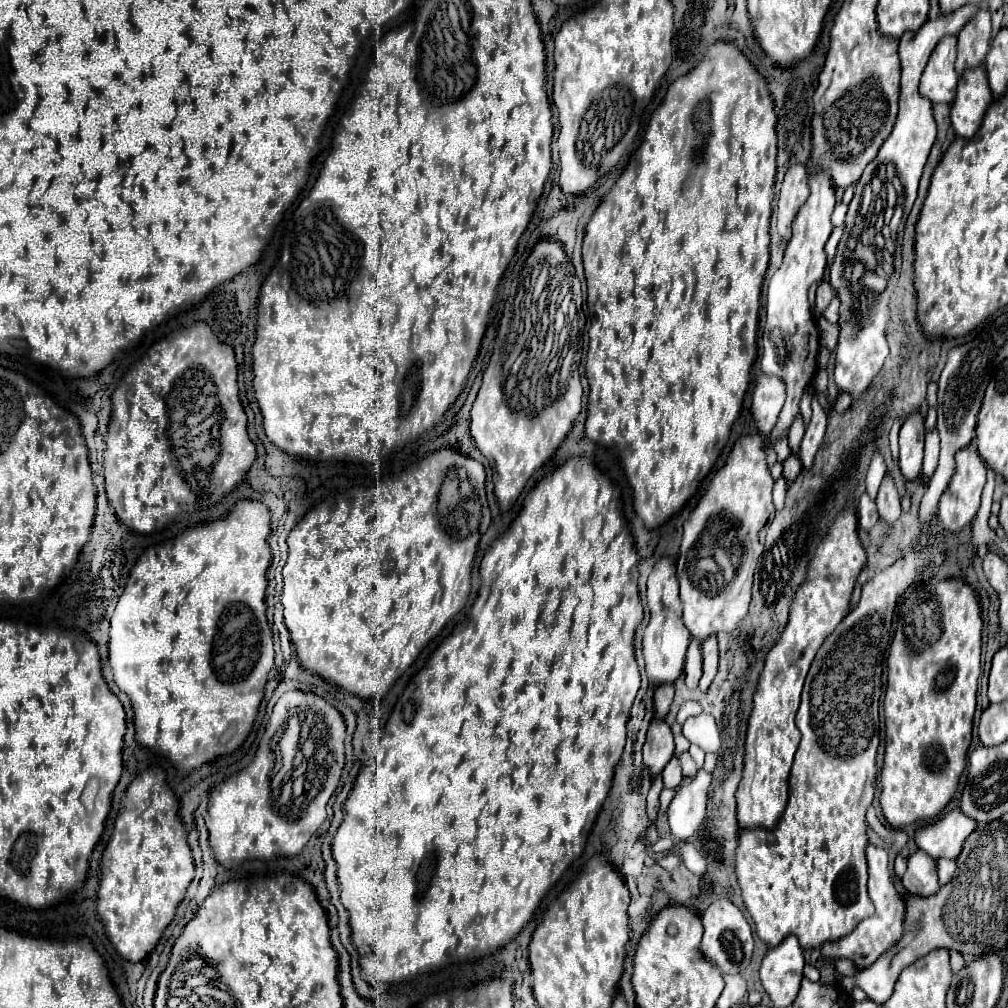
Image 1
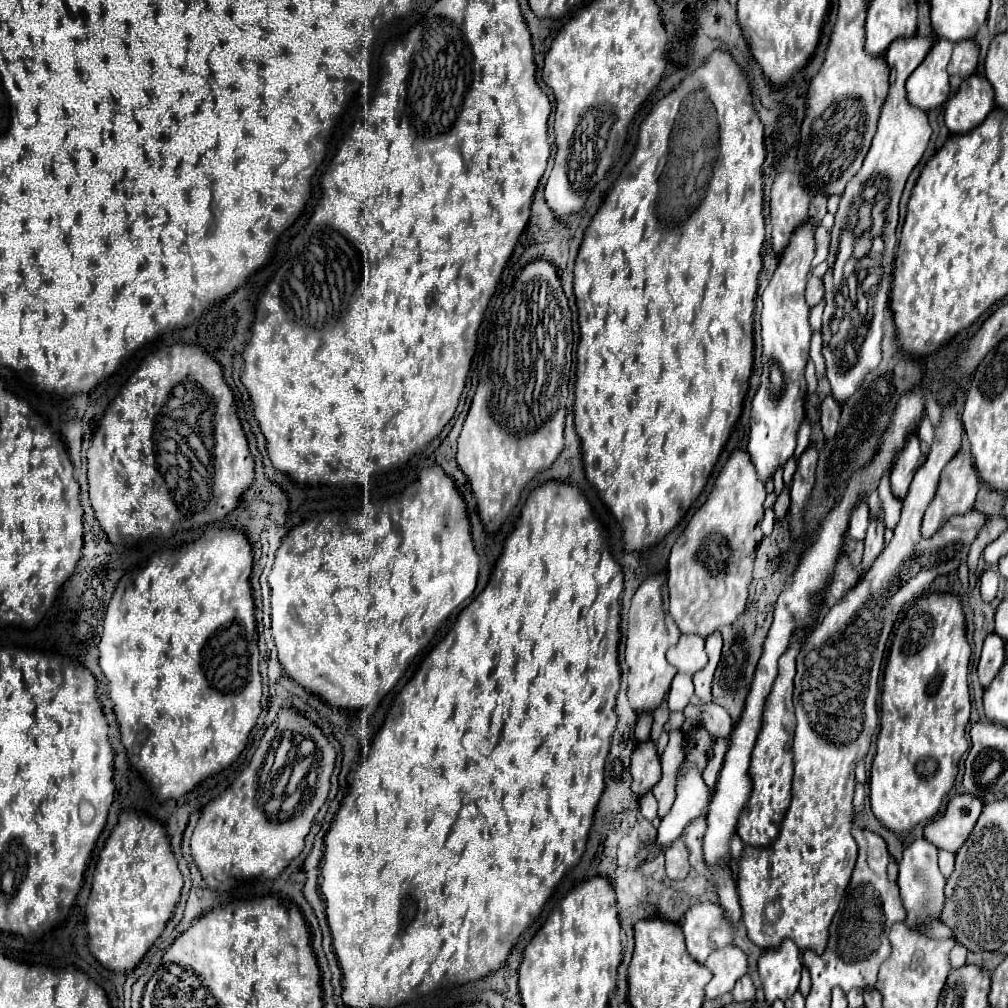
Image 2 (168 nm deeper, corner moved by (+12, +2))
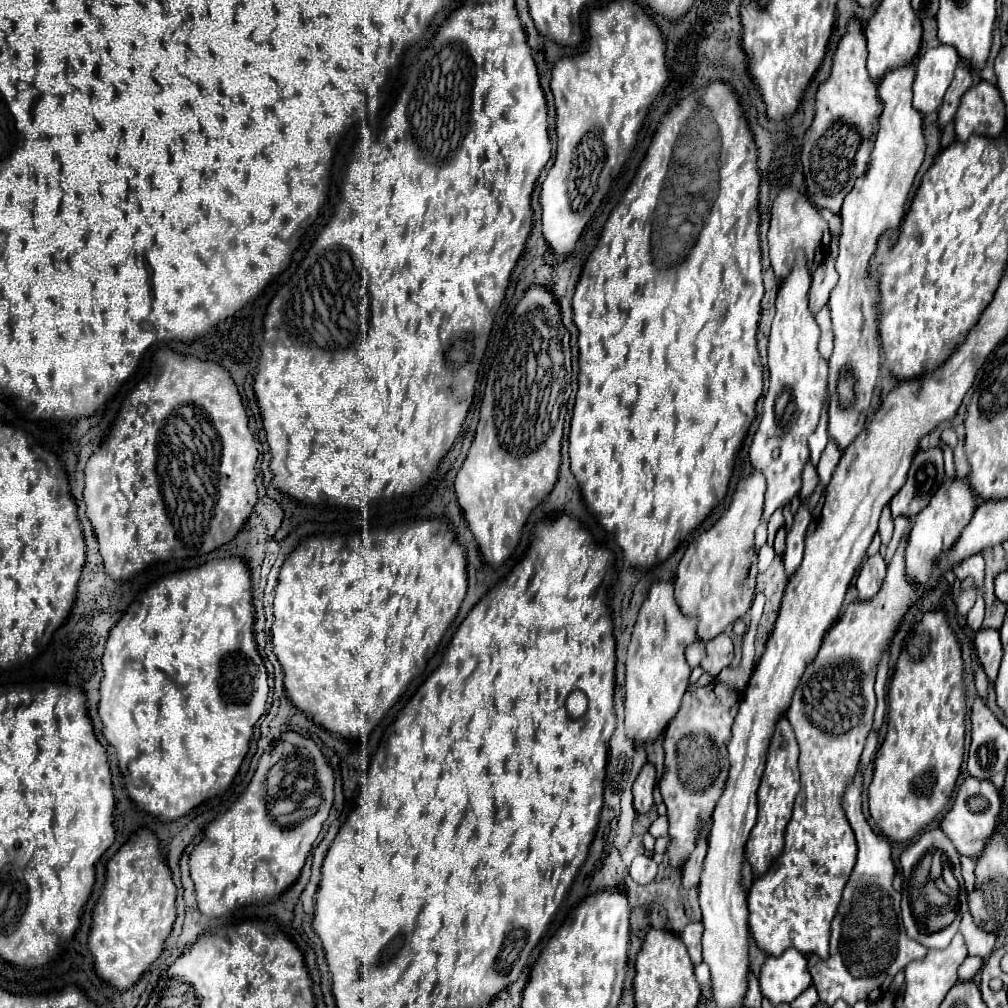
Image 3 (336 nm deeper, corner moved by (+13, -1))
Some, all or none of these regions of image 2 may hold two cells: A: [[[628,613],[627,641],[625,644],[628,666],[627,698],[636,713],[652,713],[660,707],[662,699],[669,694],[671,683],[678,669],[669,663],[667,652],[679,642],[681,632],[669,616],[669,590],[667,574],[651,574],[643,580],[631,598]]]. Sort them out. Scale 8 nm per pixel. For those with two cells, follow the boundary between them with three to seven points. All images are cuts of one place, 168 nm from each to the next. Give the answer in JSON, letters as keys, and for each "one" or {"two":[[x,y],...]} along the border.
{"A":"one"}

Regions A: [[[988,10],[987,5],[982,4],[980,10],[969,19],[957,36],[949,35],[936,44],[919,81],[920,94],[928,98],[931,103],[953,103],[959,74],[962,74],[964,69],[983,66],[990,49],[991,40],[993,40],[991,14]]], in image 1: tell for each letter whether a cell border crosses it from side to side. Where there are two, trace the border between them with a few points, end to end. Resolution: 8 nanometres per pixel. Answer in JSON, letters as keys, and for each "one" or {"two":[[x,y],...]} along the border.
{"A":{"two":[[957,36],[954,69],[958,74]]}}

